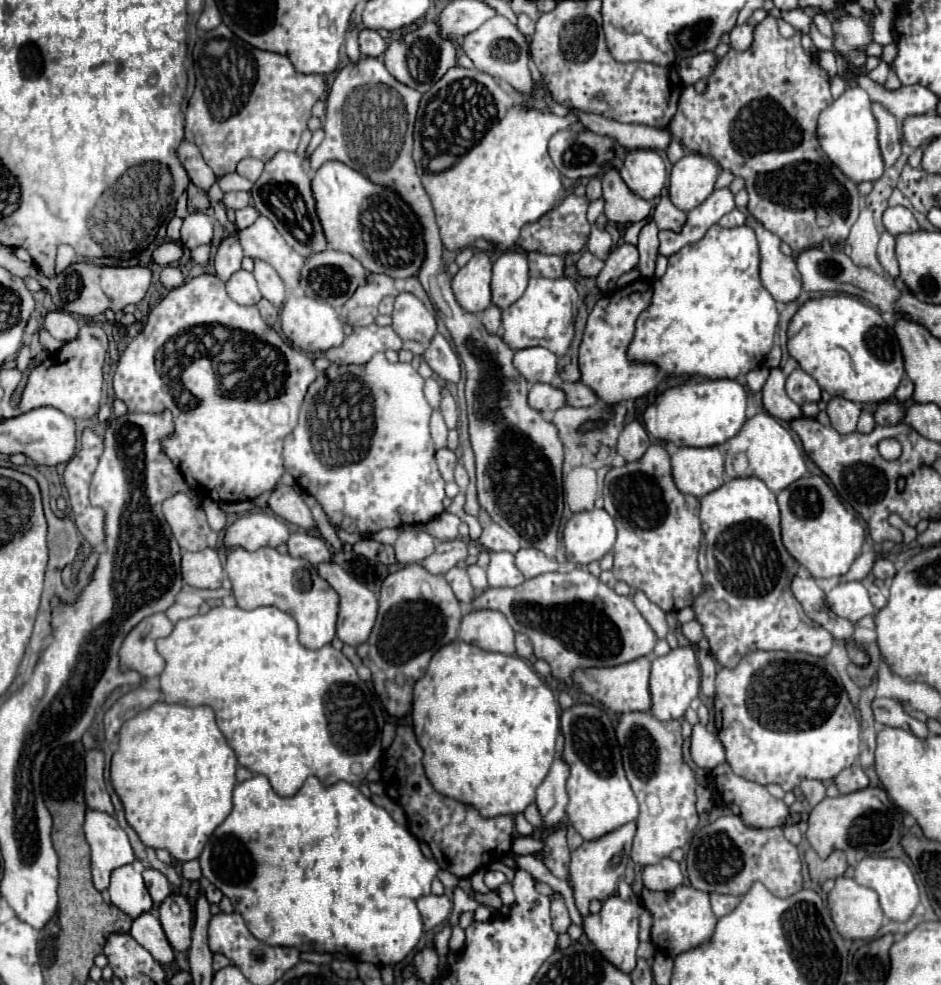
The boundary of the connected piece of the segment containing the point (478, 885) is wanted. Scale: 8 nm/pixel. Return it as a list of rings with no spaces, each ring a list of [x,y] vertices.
[[[477,869],[473,875],[471,875],[471,887],[473,887],[473,891],[475,893],[489,893],[491,889],[483,883],[483,869]]]

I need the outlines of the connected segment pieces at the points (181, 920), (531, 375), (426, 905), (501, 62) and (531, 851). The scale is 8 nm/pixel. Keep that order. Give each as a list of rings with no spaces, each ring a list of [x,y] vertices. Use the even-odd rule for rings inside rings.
[[[169,895],[159,907],[159,919],[173,951],[187,951],[191,945],[191,925],[193,925],[193,911],[187,899],[181,895]],[[171,903],[179,907],[177,915],[171,911]]]
[[[545,347],[515,351],[513,365],[529,383],[553,383],[557,375],[557,357]]]
[[[423,895],[417,899],[417,907],[421,911],[425,929],[433,929],[443,923],[451,913],[451,901],[447,895]]]
[[[483,23],[479,29],[465,37],[463,51],[479,71],[485,71],[491,77],[501,79],[519,93],[531,91],[533,77],[527,67],[527,41],[513,23]]]
[[[515,837],[513,845],[511,845],[511,853],[515,855],[539,855],[541,849],[545,847],[543,839],[537,837]]]

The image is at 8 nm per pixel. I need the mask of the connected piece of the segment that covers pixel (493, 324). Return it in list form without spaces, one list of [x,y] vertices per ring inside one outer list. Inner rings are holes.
[[[495,305],[487,307],[487,309],[481,313],[481,323],[485,325],[485,329],[487,329],[491,335],[499,333],[499,327],[501,327],[501,309],[495,307]]]

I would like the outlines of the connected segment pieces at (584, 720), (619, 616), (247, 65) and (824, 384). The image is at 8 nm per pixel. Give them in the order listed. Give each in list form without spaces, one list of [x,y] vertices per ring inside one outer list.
[[[575,703],[561,713],[561,733],[565,737],[563,759],[569,765],[567,819],[577,833],[589,841],[635,821],[639,805],[625,777],[621,749],[615,739],[615,723],[609,713],[597,705]]]
[[[575,567],[571,573],[545,573],[533,579],[523,581],[513,589],[487,589],[481,595],[473,597],[471,609],[497,609],[501,611],[509,625],[517,633],[525,633],[535,649],[537,659],[543,659],[551,665],[553,677],[559,681],[573,685],[571,673],[579,667],[615,667],[621,663],[629,663],[633,659],[645,657],[653,653],[657,637],[643,615],[637,611],[631,597],[617,595],[613,589],[603,585],[597,577],[593,577],[587,567]]]
[[[223,23],[195,43],[193,63],[197,85],[185,115],[185,139],[199,147],[217,177],[233,173],[243,157],[267,161],[279,149],[295,151],[311,107],[327,95],[323,75],[297,73],[285,55],[247,45]]]
[[[843,293],[823,295],[805,301],[789,321],[787,339],[789,339],[787,341],[789,355],[799,363],[799,367],[805,373],[809,373],[811,377],[815,377],[815,381],[819,381],[821,389],[855,403],[887,401],[899,387],[901,377],[905,375],[903,357],[893,327],[889,327],[883,321],[881,313],[875,307],[863,303],[859,297],[853,295],[843,295]]]

